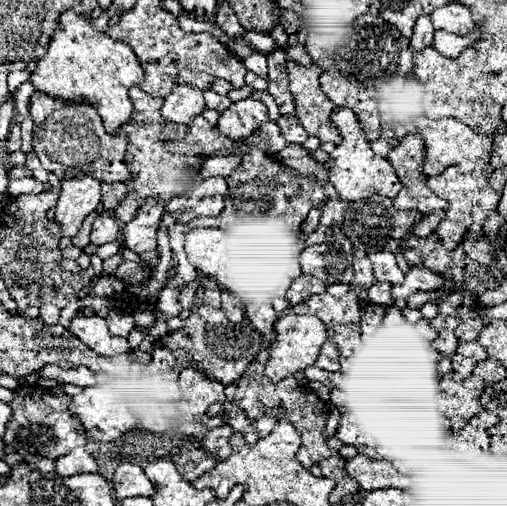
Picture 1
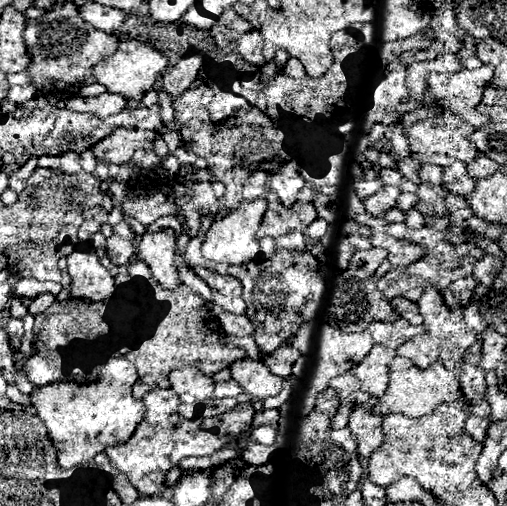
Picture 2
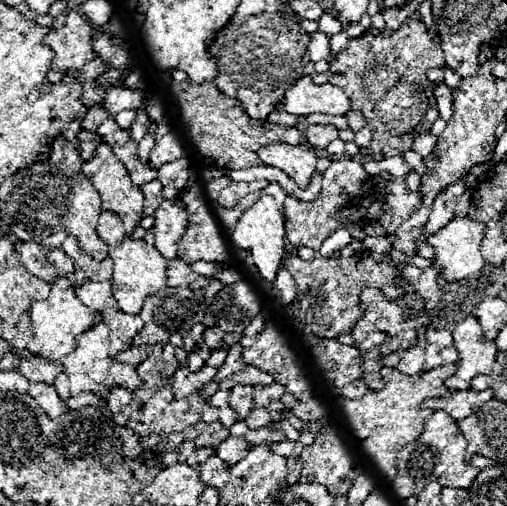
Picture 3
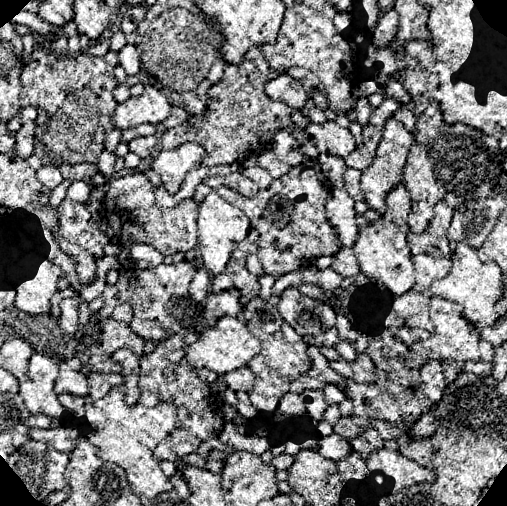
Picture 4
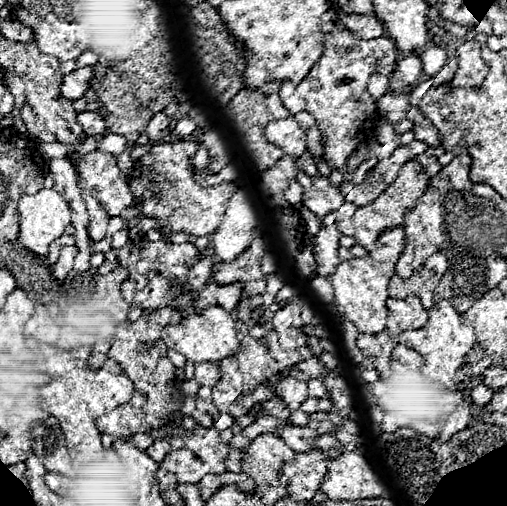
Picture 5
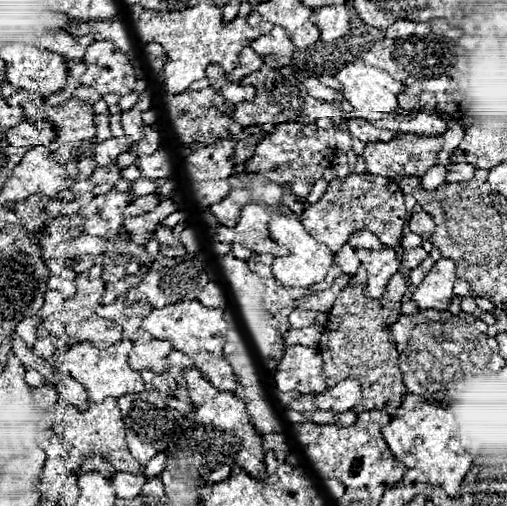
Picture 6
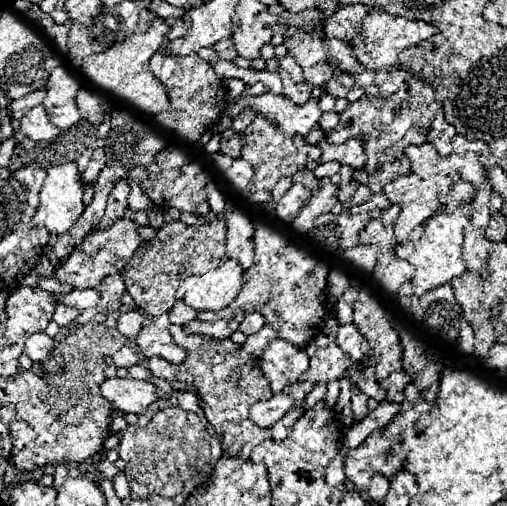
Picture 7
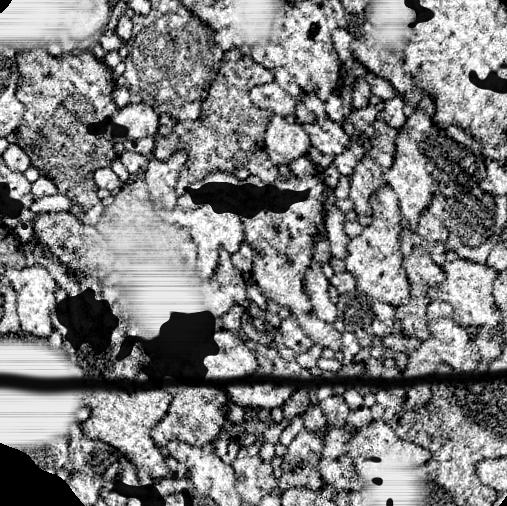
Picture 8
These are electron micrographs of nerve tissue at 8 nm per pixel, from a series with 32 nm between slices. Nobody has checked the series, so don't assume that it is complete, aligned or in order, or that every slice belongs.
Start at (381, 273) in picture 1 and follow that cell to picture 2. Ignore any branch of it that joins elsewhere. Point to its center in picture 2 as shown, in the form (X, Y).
(363, 264)

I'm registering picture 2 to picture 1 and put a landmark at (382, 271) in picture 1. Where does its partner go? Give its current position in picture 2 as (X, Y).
(363, 258)

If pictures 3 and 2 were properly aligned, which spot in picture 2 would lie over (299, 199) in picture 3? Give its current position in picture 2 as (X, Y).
(183, 227)

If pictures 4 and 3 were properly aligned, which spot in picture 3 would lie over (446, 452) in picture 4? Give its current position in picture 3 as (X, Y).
(120, 477)

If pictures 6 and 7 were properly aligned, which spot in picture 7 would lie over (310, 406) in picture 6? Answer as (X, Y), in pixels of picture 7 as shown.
(298, 398)

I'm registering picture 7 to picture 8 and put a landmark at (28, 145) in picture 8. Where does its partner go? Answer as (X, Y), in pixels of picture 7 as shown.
(50, 360)

